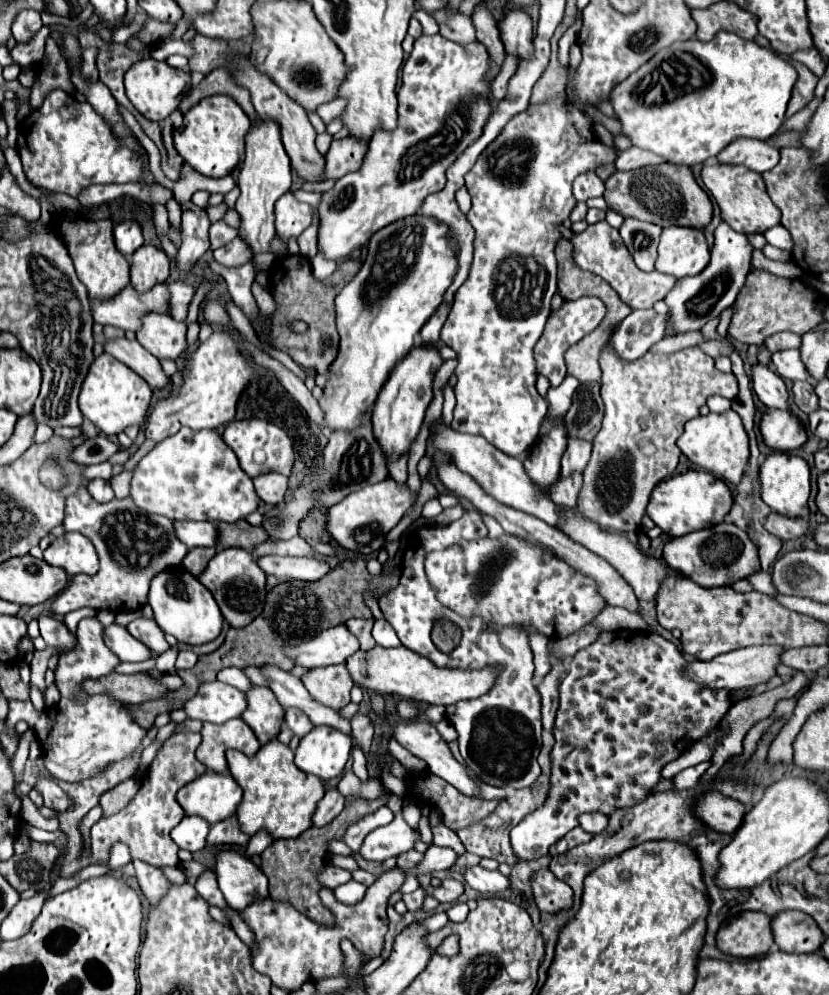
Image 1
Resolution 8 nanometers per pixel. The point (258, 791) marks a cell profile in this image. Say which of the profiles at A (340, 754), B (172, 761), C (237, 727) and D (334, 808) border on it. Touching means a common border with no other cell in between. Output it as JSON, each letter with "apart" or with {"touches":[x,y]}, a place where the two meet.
{"A":{"touches":[304,771]},"B":"apart","C":{"touches":[240,752]},"D":{"touches":[316,808]}}

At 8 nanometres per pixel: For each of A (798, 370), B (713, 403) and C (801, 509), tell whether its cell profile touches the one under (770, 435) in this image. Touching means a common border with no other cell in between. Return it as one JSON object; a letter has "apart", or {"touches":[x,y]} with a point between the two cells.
{"A":"apart","B":"apart","C":{"touches":[782,451]}}

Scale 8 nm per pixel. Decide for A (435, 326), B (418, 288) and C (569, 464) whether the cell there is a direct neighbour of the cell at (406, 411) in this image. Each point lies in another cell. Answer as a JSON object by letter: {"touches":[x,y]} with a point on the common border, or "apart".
{"A":{"touches":[427,344]},"B":{"touches":[388,374]},"C":"apart"}

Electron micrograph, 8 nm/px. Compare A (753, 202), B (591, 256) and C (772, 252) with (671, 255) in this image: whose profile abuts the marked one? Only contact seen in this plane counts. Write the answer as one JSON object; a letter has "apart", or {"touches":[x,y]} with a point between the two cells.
{"A":"apart","B":{"touches":[666,274]},"C":"apart"}

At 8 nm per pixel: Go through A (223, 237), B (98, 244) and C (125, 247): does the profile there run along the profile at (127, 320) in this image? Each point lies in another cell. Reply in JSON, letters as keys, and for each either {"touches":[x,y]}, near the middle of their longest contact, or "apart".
{"A":"apart","B":{"touches":[112,297]},"C":"apart"}

